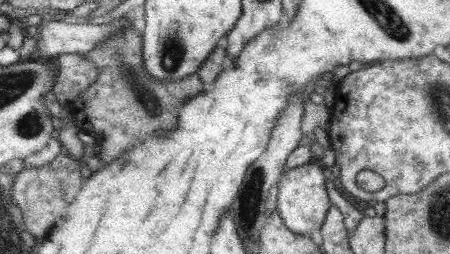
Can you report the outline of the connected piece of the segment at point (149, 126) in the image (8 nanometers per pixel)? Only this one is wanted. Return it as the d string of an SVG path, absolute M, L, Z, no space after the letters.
M132 24L111 33L95 49L82 55L98 68L97 79L64 108L83 131L96 138L101 146L97 157L102 163L120 159L127 146L139 139L159 133L164 136L175 129L179 106L204 90L196 72L177 81L159 81L151 77L143 65L142 35Z

